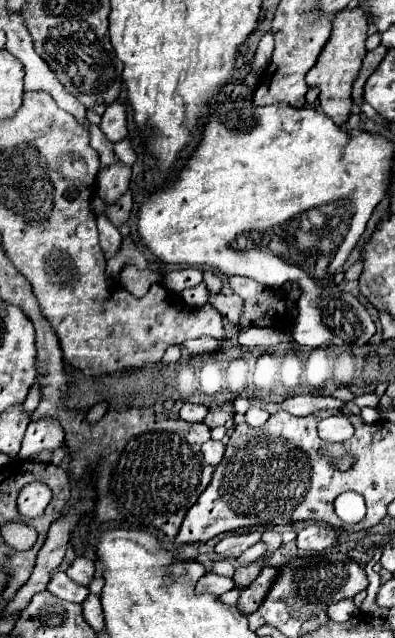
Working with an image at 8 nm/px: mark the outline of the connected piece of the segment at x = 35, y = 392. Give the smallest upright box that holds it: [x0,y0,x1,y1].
[23,383,41,413]

